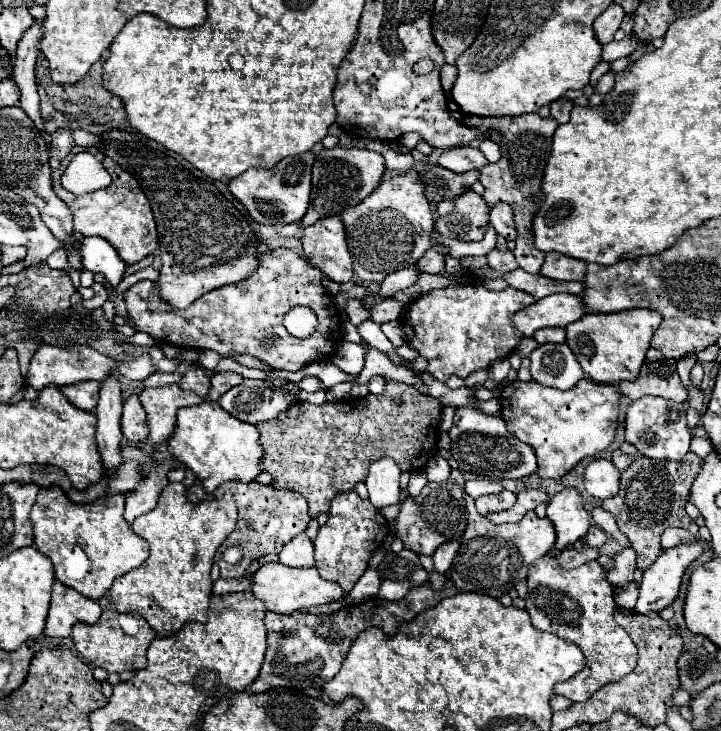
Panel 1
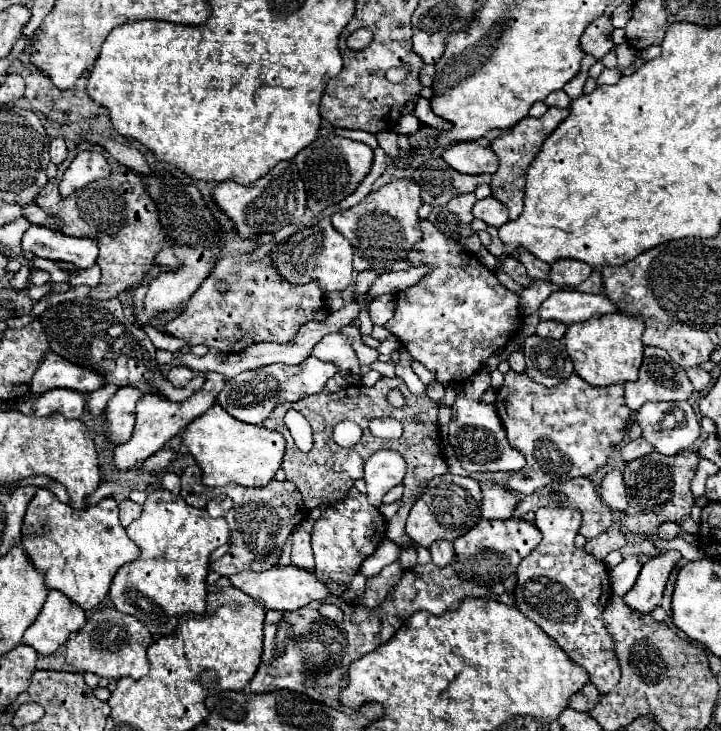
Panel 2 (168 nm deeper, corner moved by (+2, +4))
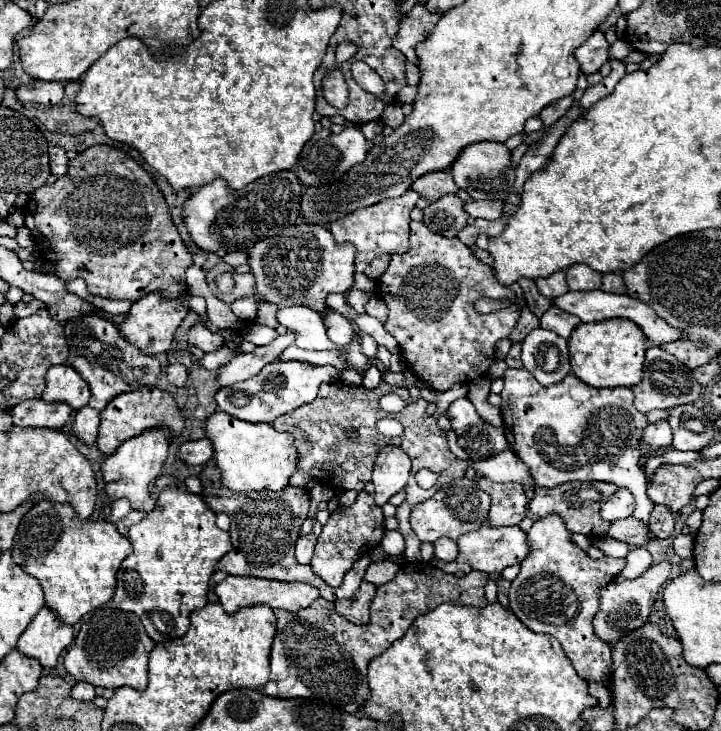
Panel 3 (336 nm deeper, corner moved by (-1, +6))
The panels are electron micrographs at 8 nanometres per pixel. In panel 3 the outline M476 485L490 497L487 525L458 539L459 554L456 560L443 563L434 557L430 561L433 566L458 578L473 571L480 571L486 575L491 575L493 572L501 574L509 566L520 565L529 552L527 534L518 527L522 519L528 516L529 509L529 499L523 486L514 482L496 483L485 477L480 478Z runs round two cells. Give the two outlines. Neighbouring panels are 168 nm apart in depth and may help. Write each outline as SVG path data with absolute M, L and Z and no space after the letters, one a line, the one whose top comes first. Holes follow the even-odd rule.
M482 477L476 485L490 497L487 525L492 527L516 527L528 516L529 499L518 483L496 483Z
M490 525L481 526L478 530L466 533L457 541L459 549L458 557L452 562L443 563L436 557L431 562L433 566L440 570L461 578L473 571L480 571L491 575L493 572L501 574L501 572L509 566L520 565L522 560L528 555L528 539L527 534L520 527L492 527Z

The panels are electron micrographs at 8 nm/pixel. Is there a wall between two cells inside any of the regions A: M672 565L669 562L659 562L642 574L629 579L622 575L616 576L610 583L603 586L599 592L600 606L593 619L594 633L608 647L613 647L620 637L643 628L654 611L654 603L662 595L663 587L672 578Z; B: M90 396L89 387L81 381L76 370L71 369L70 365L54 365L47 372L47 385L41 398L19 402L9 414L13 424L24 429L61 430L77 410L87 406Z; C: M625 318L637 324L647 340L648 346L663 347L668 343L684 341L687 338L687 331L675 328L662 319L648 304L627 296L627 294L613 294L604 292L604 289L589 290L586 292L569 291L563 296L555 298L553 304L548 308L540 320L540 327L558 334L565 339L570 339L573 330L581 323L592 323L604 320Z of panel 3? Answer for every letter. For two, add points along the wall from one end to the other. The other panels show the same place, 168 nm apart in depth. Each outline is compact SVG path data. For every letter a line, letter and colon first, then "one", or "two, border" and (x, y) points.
A: one
B: two, border (40, 399), (50, 403), (66, 404), (74, 413)
C: two, border (553, 303), (572, 313), (582, 322)

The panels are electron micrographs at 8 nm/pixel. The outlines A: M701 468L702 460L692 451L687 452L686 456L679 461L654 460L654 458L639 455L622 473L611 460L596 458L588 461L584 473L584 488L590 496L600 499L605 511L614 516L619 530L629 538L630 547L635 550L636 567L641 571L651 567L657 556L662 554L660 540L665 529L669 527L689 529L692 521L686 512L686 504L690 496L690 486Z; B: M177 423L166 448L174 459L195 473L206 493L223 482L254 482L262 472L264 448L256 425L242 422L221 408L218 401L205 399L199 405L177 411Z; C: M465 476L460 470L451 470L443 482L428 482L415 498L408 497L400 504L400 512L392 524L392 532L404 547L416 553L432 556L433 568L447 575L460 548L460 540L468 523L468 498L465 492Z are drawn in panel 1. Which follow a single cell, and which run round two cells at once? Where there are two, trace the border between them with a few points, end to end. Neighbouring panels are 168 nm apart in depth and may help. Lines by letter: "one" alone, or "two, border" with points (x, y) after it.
A: two, border (621, 473), (616, 494), (602, 501)
B: one
C: two, border (459, 541), (445, 541), (432, 555)

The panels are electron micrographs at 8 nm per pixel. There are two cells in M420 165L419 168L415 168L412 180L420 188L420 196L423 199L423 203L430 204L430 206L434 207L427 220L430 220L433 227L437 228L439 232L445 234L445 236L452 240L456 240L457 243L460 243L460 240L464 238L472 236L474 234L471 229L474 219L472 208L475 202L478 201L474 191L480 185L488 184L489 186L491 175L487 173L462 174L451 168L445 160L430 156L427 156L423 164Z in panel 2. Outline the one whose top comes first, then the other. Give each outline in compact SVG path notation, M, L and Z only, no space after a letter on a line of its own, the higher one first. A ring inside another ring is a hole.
M427 156L420 165L415 168L412 180L420 188L423 203L433 207L445 206L455 196L474 192L478 186L491 183L491 175L462 174L441 158Z
M474 192L459 194L445 206L434 207L427 220L430 220L439 232L460 243L460 240L474 234L471 229L474 219L472 208L477 201Z

